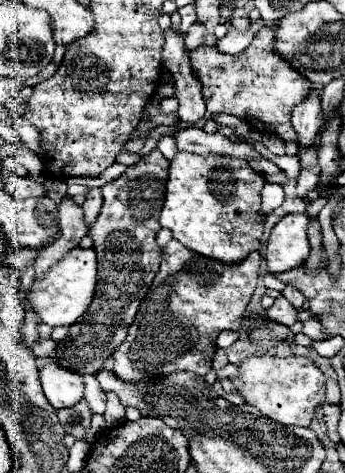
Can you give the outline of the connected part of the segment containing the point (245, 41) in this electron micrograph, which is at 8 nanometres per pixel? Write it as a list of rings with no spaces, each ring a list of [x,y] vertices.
[[[251,28],[241,32],[237,31],[237,29],[229,29],[229,33],[218,40],[216,47],[222,53],[237,55],[251,44],[253,38],[254,33]]]

